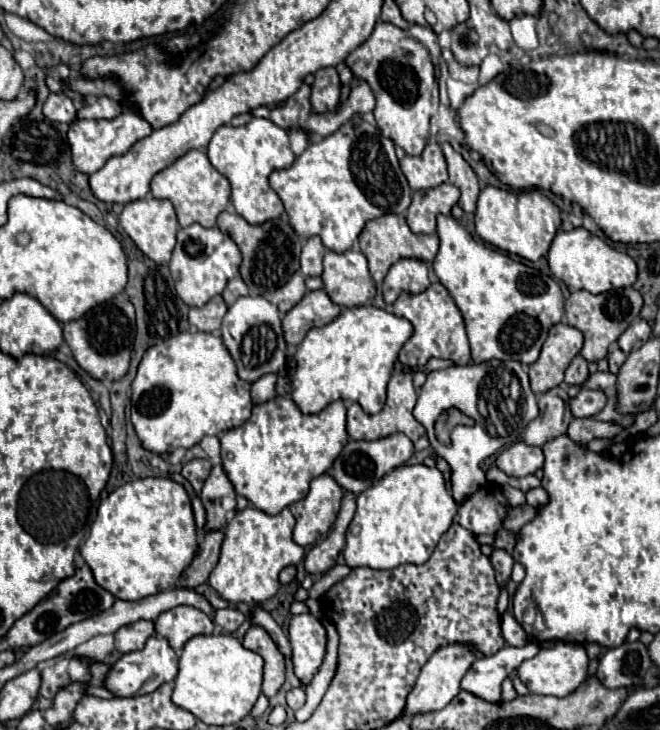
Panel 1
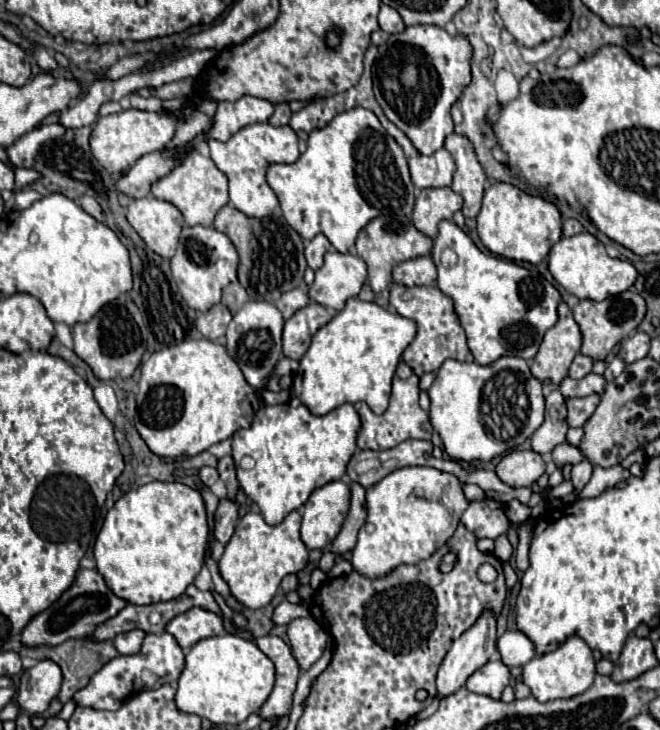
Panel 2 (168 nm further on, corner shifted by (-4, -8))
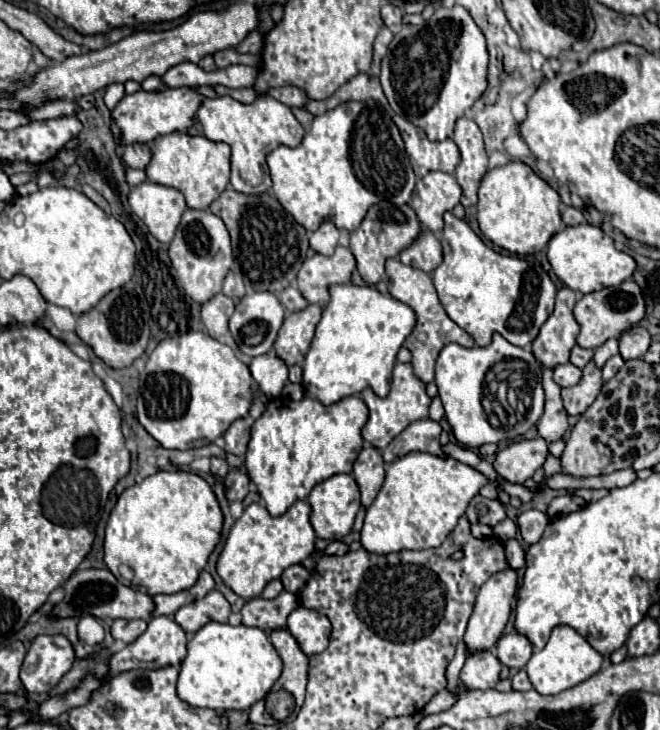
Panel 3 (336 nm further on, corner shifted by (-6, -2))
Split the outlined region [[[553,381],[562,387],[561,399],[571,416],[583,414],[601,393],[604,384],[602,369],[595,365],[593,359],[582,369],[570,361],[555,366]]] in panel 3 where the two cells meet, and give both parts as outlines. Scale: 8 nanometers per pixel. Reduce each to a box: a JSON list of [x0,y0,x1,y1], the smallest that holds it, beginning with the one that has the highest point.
[[561,359,603,415],[553,361,582,388]]

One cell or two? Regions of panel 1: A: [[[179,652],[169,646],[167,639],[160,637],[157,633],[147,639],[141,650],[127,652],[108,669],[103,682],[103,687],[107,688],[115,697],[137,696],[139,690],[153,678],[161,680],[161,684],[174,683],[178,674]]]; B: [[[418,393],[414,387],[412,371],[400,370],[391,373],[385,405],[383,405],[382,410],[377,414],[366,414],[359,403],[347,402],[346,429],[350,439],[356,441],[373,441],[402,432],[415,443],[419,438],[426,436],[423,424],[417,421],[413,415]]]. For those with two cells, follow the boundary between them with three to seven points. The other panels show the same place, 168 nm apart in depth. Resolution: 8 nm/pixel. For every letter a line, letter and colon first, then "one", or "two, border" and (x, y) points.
A: one
B: one

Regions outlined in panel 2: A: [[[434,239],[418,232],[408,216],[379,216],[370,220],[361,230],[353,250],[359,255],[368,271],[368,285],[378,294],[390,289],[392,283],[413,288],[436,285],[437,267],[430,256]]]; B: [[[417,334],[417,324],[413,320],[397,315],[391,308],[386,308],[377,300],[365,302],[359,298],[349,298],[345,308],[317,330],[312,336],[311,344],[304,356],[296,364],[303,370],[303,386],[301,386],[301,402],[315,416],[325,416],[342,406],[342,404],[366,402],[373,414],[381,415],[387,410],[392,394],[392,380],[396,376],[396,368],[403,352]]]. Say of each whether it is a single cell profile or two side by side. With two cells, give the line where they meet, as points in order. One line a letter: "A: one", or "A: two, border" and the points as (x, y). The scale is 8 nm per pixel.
A: two, border (429, 255), (419, 255), (399, 262), (391, 270), (392, 282)
B: one

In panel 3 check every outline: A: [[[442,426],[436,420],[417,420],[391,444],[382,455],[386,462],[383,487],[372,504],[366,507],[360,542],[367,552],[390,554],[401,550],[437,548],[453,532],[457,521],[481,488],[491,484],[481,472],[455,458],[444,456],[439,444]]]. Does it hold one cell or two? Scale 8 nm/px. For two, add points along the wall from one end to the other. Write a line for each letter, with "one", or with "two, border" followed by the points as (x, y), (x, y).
A: two, border (443, 456), (414, 450), (396, 457), (386, 465)

